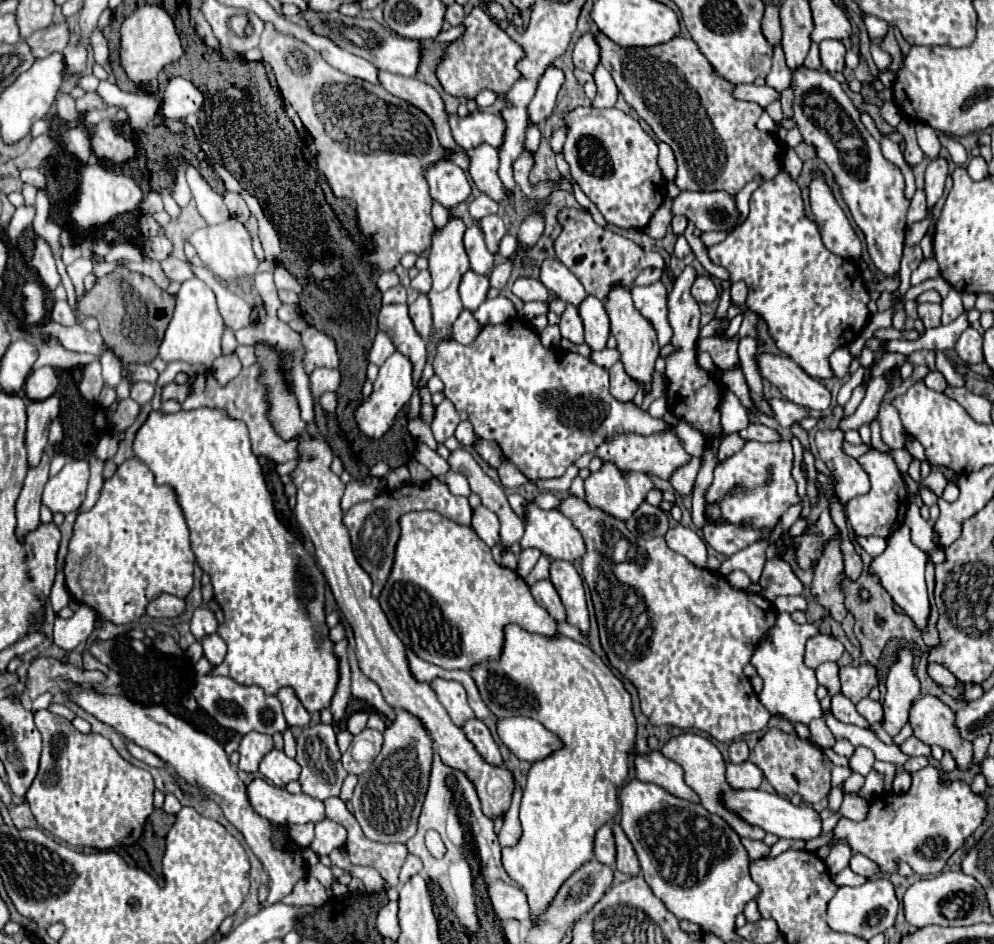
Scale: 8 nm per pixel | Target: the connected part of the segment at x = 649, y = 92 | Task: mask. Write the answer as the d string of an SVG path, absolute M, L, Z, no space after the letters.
M597 32L595 42L599 46L601 64L613 76L625 102L639 114L641 120L645 120L651 126L659 142L665 142L673 148L677 160L675 186L679 190L725 190L731 196L735 196L749 180L753 180L753 176L761 174L765 180L771 180L779 172L783 146L773 138L773 134L759 132L755 128L755 122L763 114L763 108L753 102L735 100L731 94L733 84L721 80L719 76L713 76L709 62L705 60L705 56L701 56L693 40L675 36L673 40L657 46L623 48L609 40L603 32Z

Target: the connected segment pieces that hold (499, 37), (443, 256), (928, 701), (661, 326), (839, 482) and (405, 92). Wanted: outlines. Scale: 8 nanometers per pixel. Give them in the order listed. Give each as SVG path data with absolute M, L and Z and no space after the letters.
M479 6L465 18L463 24L467 26L465 36L449 46L447 56L437 68L439 82L443 84L445 92L457 98L475 98L483 88L489 88L501 96L501 92L505 92L505 88L517 80L515 64L521 60L521 56L525 56L521 46L513 42Z
M451 218L449 224L443 230L433 232L433 244L431 244L431 254L429 254L429 272L433 276L433 288L429 292L431 308L433 308L433 340L439 344L443 340L453 338L453 322L459 318L463 306L459 298L459 282L463 274L469 270L469 258L463 248L463 234L465 234L465 224L459 218Z
M925 694L911 704L909 724L913 728L913 736L925 744L939 744L955 756L959 768L967 768L973 758L973 746L957 736L953 716L953 710L945 702L937 696Z
M655 282L649 286L633 286L631 298L635 308L655 326L659 346L667 344L671 336L671 328L667 324L667 290L663 282Z
M823 430L815 434L815 444L819 450L819 458L831 470L835 480L835 492L841 500L851 500L855 496L867 494L871 484L867 472L857 464L855 458L847 456L841 448L843 432L841 430Z
M379 70L379 84L385 90L389 90L393 96L403 98L403 100L409 100L413 106L421 108L433 120L435 130L437 130L437 136L441 140L441 146L453 150L451 160L459 168L463 168L463 170L469 168L469 160L465 160L465 150L457 148L457 144L455 144L455 140L451 136L449 124L445 120L447 112L445 112L445 106L443 106L441 96L437 94L435 88L431 88L429 84L425 84L425 82L421 82L417 78L405 78L405 76L397 76L397 74L383 72L383 70Z

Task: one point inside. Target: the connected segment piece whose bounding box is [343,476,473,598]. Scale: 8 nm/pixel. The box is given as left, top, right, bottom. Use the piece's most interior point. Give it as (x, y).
(374, 526)

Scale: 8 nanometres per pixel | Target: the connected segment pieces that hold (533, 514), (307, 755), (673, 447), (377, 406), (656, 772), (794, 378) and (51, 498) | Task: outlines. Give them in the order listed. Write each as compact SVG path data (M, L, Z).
M531 500L525 506L525 522L523 522L523 526L525 526L525 536L519 542L521 544L521 550L537 548L543 554L551 556L553 560L567 560L567 562L573 562L573 560L577 560L577 558L581 558L585 554L585 542L583 542L579 530L559 510L541 510Z
M317 724L317 726L307 726L303 728L299 740L297 740L297 764L301 766L301 776L299 784L305 794L325 800L331 796L339 796L341 784L347 776L345 768L341 766L341 752L337 746L337 738L331 726L327 724Z
M657 432L651 436L641 436L641 434L615 434L609 440L605 440L595 452L589 452L585 456L581 456L575 464L577 468L589 468L589 462L593 458L601 458L603 462L611 462L615 464L623 476L631 474L631 472L643 472L649 476L657 476L661 480L669 480L671 474L685 466L691 460L691 454L685 452L681 440L673 434L673 432Z
M395 350L379 368L379 376L373 384L373 394L367 400L363 400L361 408L357 410L357 424L361 432L371 438L381 438L391 428L397 412L409 402L411 394L413 394L413 362L405 354Z
M649 752L641 758L633 758L637 778L641 782L651 782L667 790L669 794L689 800L689 802L699 802L699 796L693 788L685 784L683 778L683 768L675 764L673 760L665 758L661 752Z
M763 352L757 356L757 366L761 376L775 384L789 402L819 412L831 406L831 392L821 382L805 374L805 370L791 358Z
M72 459L61 468L61 472L45 484L43 504L53 512L69 514L79 510L85 500L89 480L89 462L87 459Z

